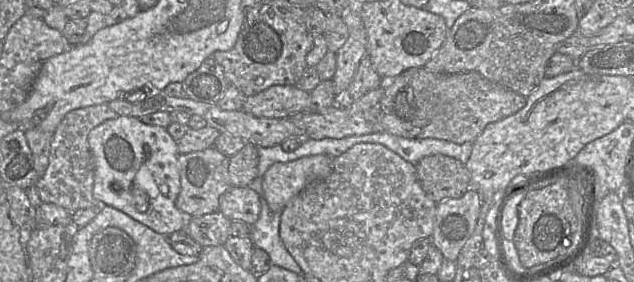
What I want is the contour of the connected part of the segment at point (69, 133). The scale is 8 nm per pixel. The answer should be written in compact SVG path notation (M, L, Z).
M107 104L78 108L65 115L52 135L46 171L34 185L43 203L58 205L70 213L87 208L99 210L105 206L98 204L93 197L94 159L88 134L104 121L116 117L117 114Z

